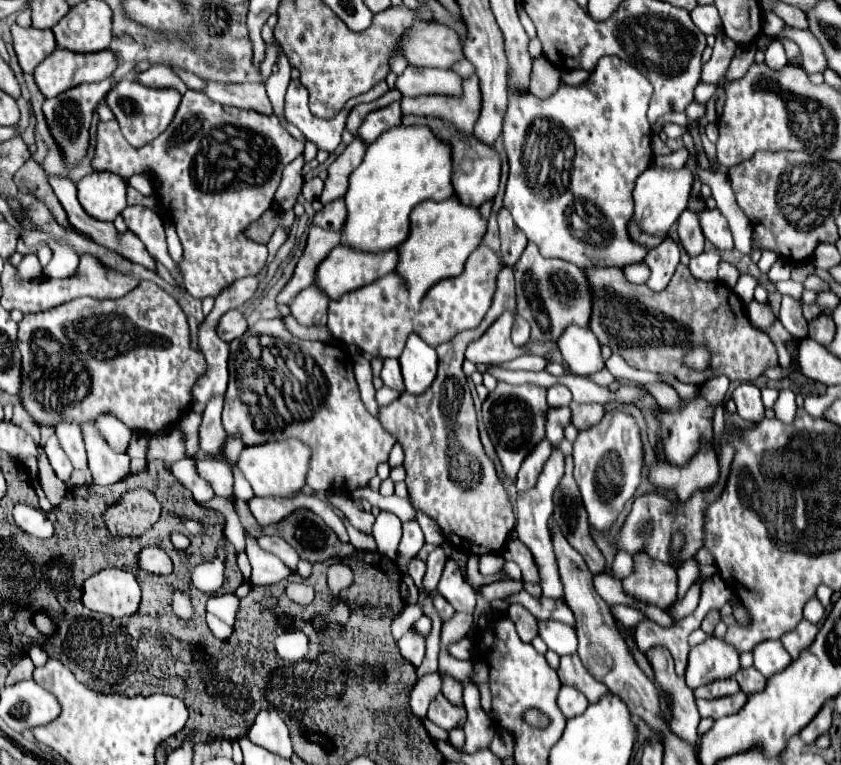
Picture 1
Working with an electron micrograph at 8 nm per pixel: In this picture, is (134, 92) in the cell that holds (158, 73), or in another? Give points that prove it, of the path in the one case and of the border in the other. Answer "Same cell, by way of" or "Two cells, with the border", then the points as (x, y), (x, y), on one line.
Two cells, with the border (135, 79), (147, 87), (157, 89), (171, 88), (176, 89), (182, 94)

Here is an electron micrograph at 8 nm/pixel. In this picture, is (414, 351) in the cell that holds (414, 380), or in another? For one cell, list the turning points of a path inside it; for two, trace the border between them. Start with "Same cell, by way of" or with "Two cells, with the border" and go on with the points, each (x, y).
Same cell, by way of (412, 379)

